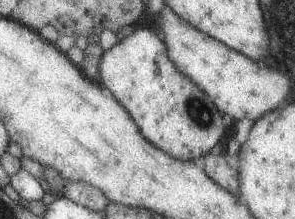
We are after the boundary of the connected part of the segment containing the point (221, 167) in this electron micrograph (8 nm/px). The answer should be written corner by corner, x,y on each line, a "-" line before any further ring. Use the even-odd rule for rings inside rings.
210,153
193,161
198,167
201,167
220,187
229,191
232,195
240,197
240,182
238,179
239,172
234,171
227,162
227,157
220,153

